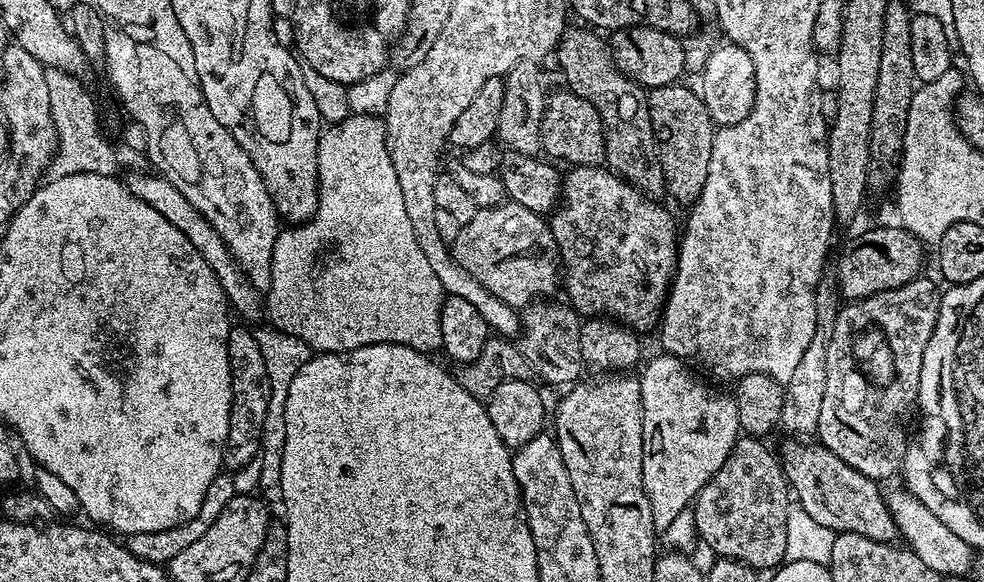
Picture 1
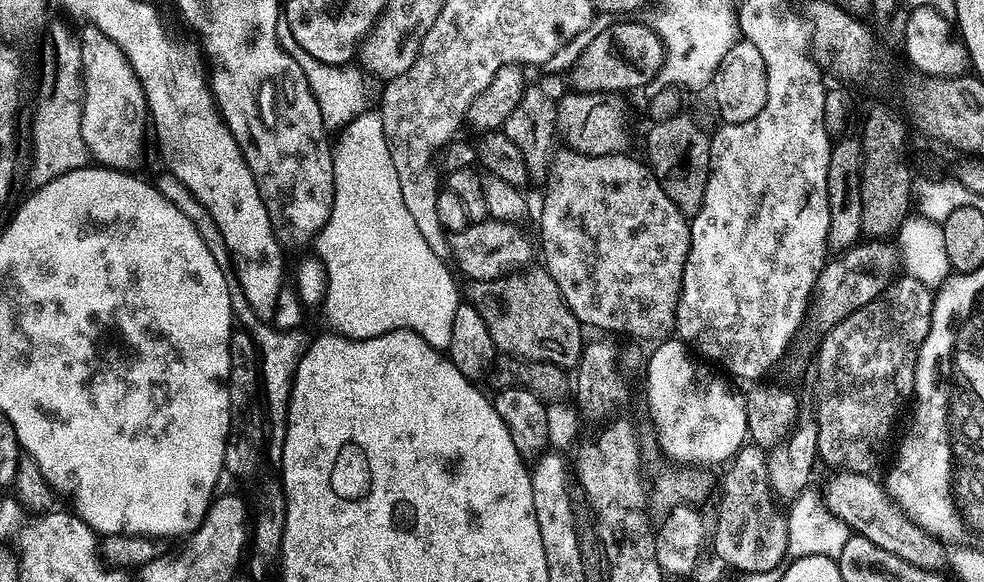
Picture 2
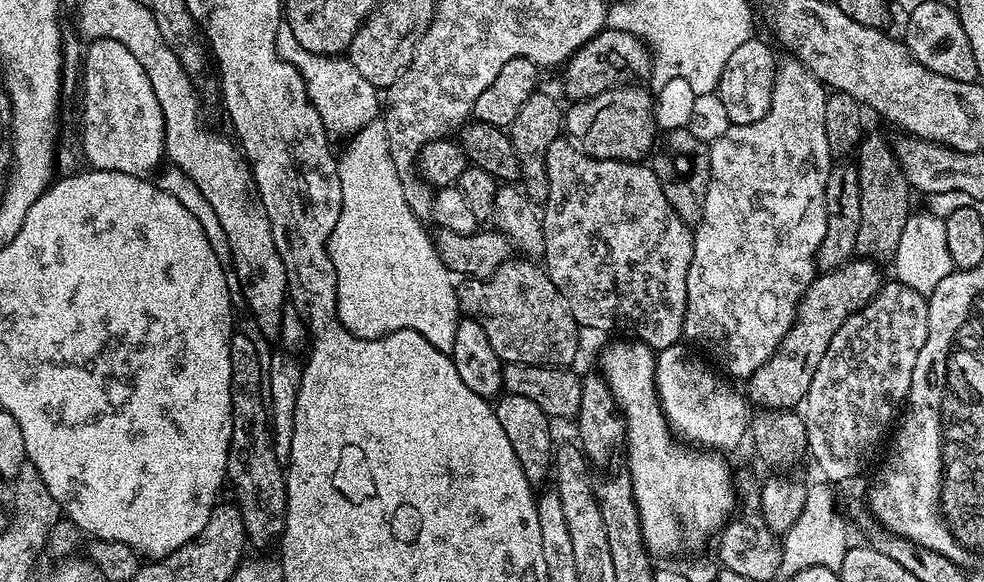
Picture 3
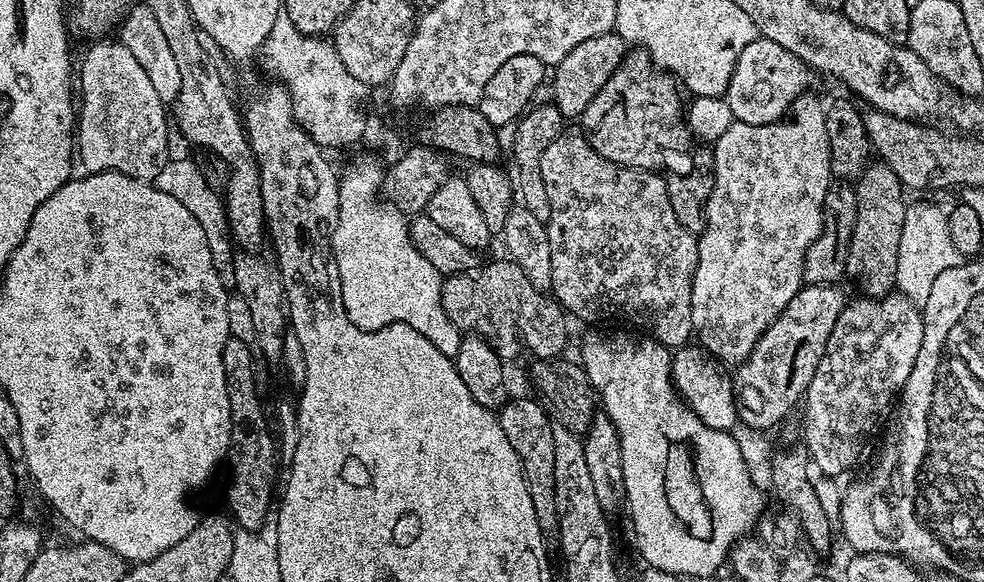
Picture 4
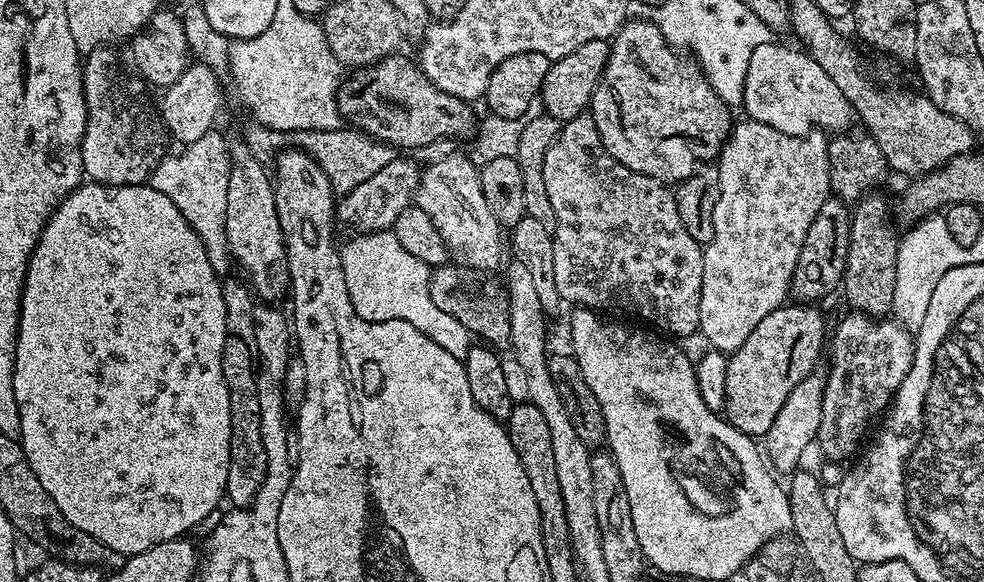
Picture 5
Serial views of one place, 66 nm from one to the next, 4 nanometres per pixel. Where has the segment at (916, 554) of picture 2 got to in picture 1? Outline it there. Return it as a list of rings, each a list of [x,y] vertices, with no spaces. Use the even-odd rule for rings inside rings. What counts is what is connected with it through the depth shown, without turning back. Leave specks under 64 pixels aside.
[[[800,438],[786,440],[788,441],[778,448],[778,455],[791,491],[805,514],[833,533],[853,532],[874,538],[883,544],[893,543],[897,539],[896,523],[888,513],[885,493],[880,493],[881,485],[877,481],[854,470],[854,466],[846,466],[846,462],[842,462],[842,458],[838,458],[838,454],[831,452],[825,444],[803,444],[805,441]]]

